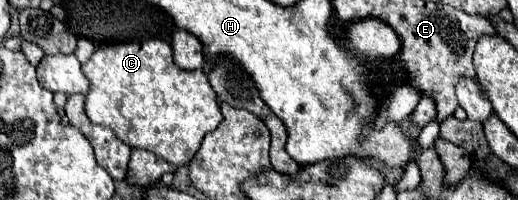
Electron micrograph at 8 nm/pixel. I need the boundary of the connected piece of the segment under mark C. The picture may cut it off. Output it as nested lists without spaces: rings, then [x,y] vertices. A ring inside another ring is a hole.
[[[165,40],[105,44],[93,52],[83,74],[91,82],[85,100],[89,120],[111,128],[131,148],[149,150],[177,168],[193,160],[203,136],[221,122],[219,100],[205,70],[179,68]]]

